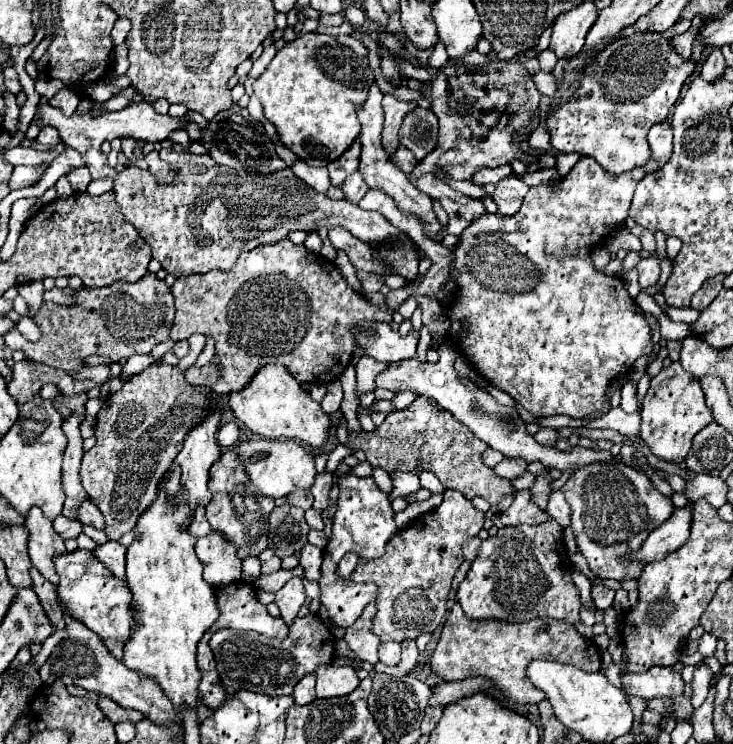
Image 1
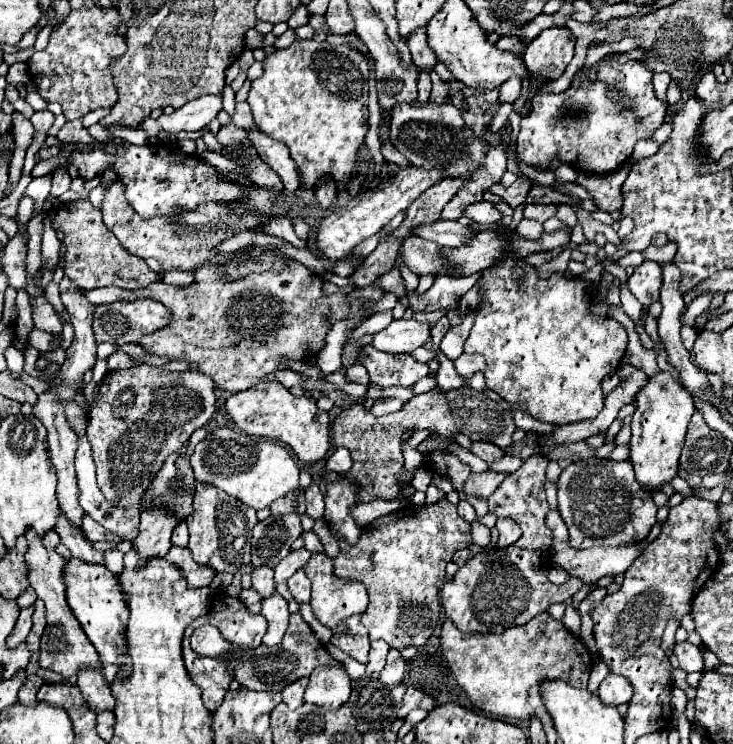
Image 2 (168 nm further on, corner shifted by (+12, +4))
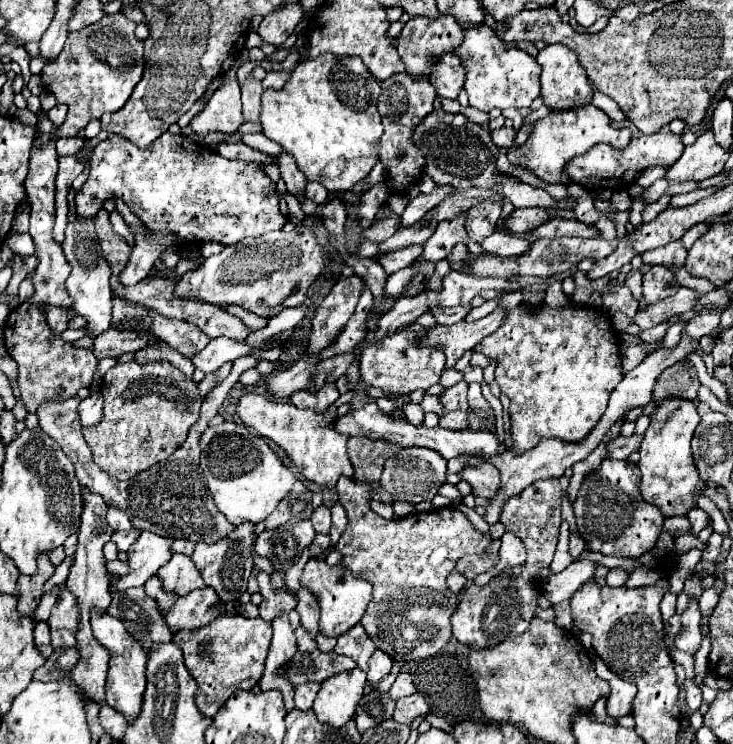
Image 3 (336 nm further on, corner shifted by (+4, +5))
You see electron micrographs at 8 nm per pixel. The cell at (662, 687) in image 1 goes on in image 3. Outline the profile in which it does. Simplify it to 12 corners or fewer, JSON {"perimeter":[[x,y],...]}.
{"perimeter":[[596,656],[594,670],[608,680],[608,716],[622,718],[632,712],[636,684],[624,682]]}

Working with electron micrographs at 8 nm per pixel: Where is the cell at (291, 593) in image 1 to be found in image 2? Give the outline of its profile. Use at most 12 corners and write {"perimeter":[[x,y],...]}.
{"perimeter":[[272,593],[262,601],[268,631],[262,643],[278,645],[288,627],[288,601]]}

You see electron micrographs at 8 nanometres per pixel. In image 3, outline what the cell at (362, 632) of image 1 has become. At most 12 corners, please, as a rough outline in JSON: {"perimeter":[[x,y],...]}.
{"perimeter":[[356,624],[342,634],[336,654],[350,656],[364,672],[376,646]]}

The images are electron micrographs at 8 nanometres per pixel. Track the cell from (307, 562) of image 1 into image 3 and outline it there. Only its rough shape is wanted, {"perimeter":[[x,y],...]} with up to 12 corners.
{"perimeter":[[306,588],[298,592],[296,612],[302,628],[318,636],[320,608]]}

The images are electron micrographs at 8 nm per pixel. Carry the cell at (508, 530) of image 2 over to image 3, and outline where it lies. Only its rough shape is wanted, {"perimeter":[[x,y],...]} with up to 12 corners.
{"perimeter":[[504,532],[498,564],[480,574],[474,584],[484,586],[498,576],[512,574],[526,560],[518,536]]}

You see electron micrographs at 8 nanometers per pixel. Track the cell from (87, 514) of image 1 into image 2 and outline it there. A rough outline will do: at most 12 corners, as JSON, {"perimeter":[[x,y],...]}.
{"perimeter":[[88,515],[82,517],[82,531],[90,541],[118,543],[106,531]]}

